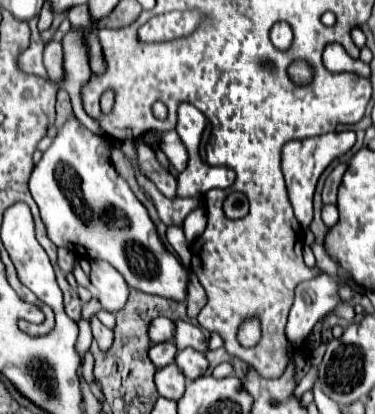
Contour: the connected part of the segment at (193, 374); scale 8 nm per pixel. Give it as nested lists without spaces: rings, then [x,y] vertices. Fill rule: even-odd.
[[[186,348],[186,350],[180,350],[174,358],[176,366],[182,370],[182,374],[188,378],[188,380],[194,380],[198,376],[202,376],[208,368],[208,360],[204,358],[204,354],[192,350],[192,348]]]

